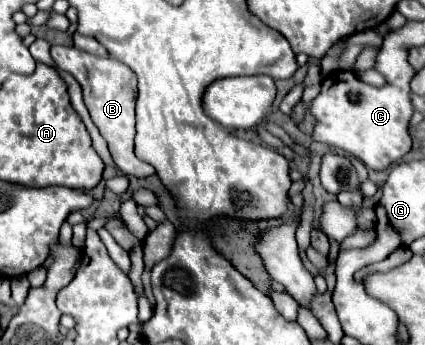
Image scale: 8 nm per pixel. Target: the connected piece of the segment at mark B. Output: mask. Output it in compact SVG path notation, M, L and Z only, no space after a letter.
M51 46L51 58L55 60L59 70L67 70L75 76L75 80L83 88L83 100L91 114L91 120L99 128L101 136L107 140L109 152L115 164L131 176L145 178L151 176L151 164L139 160L133 152L133 138L135 138L135 100L137 100L137 76L131 68L121 64L115 58L97 58L75 46Z

